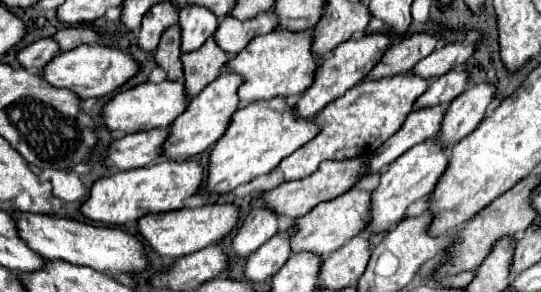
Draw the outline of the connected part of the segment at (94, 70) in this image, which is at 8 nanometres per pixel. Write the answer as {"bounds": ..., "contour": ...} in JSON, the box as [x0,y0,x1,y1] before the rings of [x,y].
{"bounds":[43,44,139,98],"contour":[[[83,44],[71,52],[61,52],[57,58],[53,58],[53,62],[43,68],[43,80],[47,80],[55,88],[69,88],[81,98],[101,98],[121,88],[139,70],[139,62],[135,62],[129,52],[105,44]]]}

